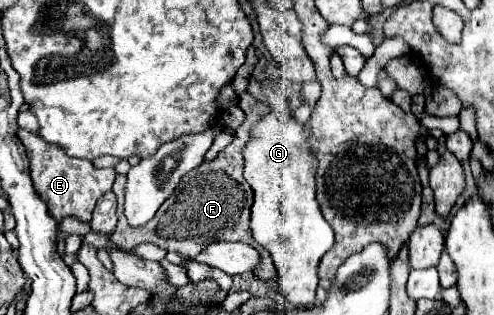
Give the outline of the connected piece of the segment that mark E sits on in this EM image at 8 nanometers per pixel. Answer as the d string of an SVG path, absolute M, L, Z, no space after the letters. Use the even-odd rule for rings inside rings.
M17 128L17 136L21 144L25 146L25 154L29 158L29 172L33 180L33 188L39 194L39 198L47 204L49 214L57 220L57 236L59 236L59 224L63 218L73 216L81 222L91 220L91 212L97 204L97 200L111 190L115 180L113 168L95 168L89 160L81 158L69 158L61 148L55 148L53 144L41 140L39 134L33 134L29 130Z

